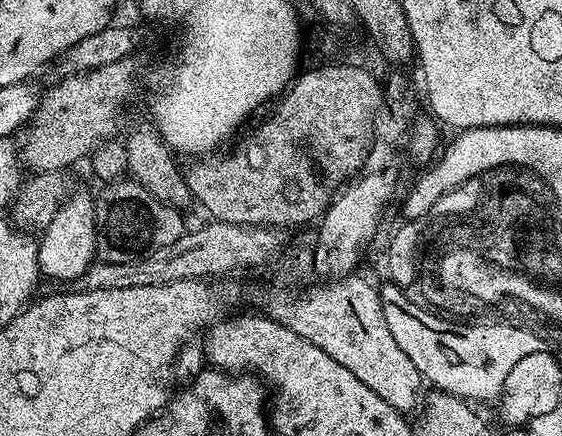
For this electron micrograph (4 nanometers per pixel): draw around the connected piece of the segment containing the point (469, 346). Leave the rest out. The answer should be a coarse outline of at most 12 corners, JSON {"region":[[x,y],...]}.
{"region":[[384,320],[431,387],[474,404],[497,399],[516,360],[518,330],[424,332]]}

